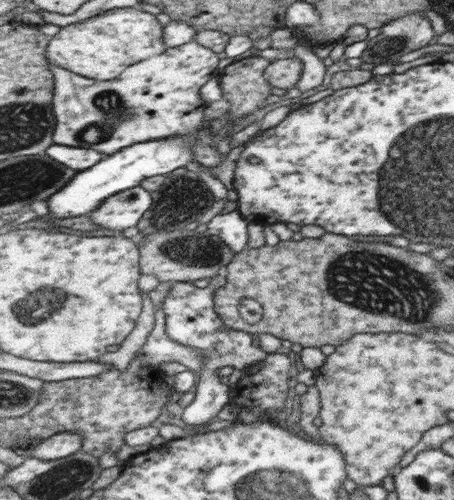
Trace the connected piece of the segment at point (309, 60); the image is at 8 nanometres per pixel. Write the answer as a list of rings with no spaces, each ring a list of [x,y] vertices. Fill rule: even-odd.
[[[295,44],[292,47],[292,54],[303,65],[300,78],[293,88],[300,92],[308,92],[308,90],[312,91],[312,89],[320,86],[326,70],[322,60],[314,55],[310,48],[300,44]]]

